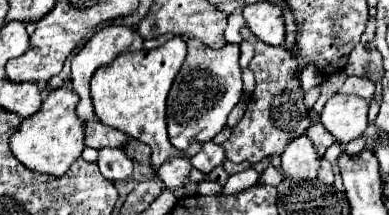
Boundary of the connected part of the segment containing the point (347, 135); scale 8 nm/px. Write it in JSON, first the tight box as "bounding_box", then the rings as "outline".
{"bounding_box":[320,96,368,144],"outline":[[[332,96],[322,114],[320,122],[336,138],[336,142],[346,144],[354,138],[360,138],[368,126],[368,104],[358,96]]]}

